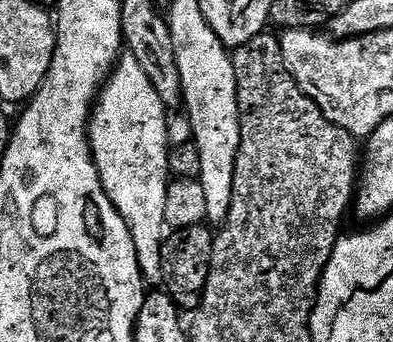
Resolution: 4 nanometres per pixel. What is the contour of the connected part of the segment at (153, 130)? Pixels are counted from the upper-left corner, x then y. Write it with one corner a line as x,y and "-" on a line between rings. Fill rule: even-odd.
128,52
104,83
88,124
88,142
100,173
100,183
116,211
124,217
144,268
161,265
162,243
166,237
164,213
170,178
168,115
162,96
158,96
141,62

